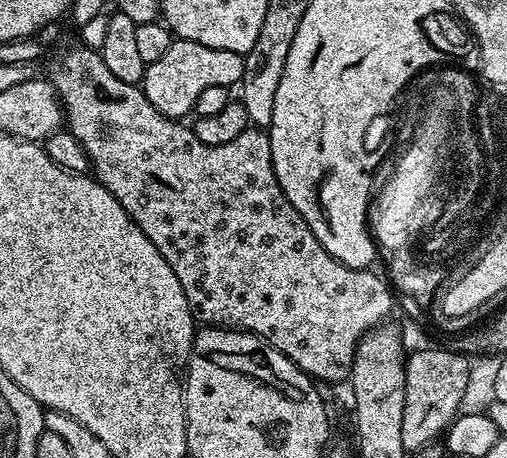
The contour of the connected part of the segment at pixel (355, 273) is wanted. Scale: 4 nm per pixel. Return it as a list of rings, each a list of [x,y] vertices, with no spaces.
[[[84,45],[76,46],[71,48],[54,65],[53,75],[51,74],[52,85],[61,99],[63,119],[67,124],[67,130],[77,138],[79,145],[87,153],[89,166],[97,182],[102,183],[114,195],[119,201],[119,205],[123,205],[123,209],[127,209],[127,213],[135,221],[135,225],[139,225],[139,229],[143,229],[143,233],[147,233],[151,245],[155,245],[155,249],[159,249],[159,253],[163,253],[163,261],[167,261],[167,265],[171,265],[175,277],[179,277],[179,285],[183,285],[183,293],[187,297],[194,316],[205,325],[249,331],[261,339],[266,339],[275,349],[279,349],[279,353],[283,353],[283,357],[291,360],[302,373],[314,381],[320,381],[324,384],[323,382],[337,383],[340,379],[348,380],[353,369],[355,349],[359,345],[359,341],[374,327],[382,326],[388,320],[385,318],[392,313],[393,309],[395,311],[394,288],[384,278],[381,280],[376,275],[376,270],[348,267],[343,265],[343,261],[331,257],[331,253],[327,253],[327,249],[323,249],[319,237],[315,237],[315,233],[311,233],[311,229],[307,225],[307,221],[303,221],[299,209],[295,209],[295,205],[291,205],[291,201],[287,201],[287,197],[275,177],[275,169],[271,161],[271,141],[264,130],[250,129],[239,133],[239,137],[235,137],[235,141],[227,141],[227,145],[203,145],[203,141],[199,141],[199,137],[195,137],[192,126],[159,113],[159,109],[155,109],[155,105],[151,105],[151,101],[147,101],[144,90],[138,84],[119,81],[119,77],[115,77],[115,73],[111,73],[111,69],[107,69],[100,50],[94,50],[92,47]]]

